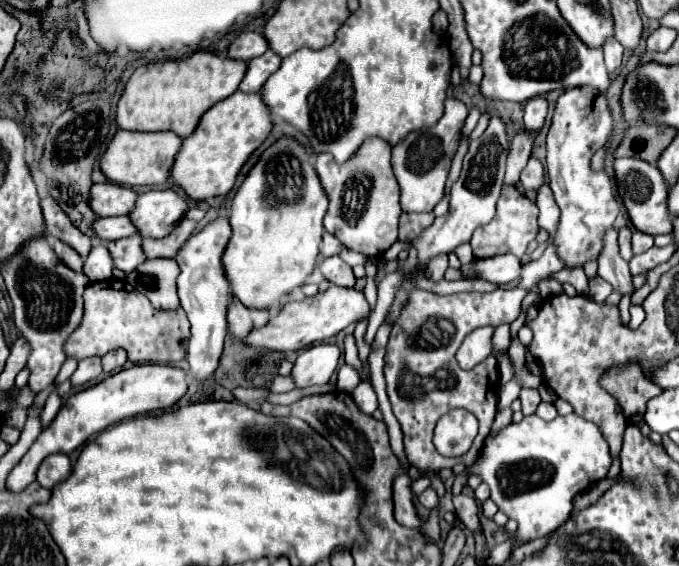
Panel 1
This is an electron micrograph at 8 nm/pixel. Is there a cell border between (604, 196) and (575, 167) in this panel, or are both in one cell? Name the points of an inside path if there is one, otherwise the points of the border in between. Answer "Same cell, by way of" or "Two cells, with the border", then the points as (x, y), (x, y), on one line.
Same cell, by way of (597, 204)

